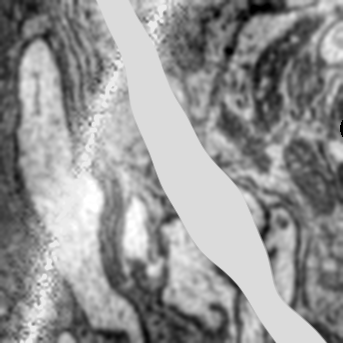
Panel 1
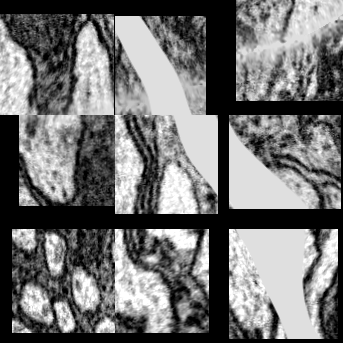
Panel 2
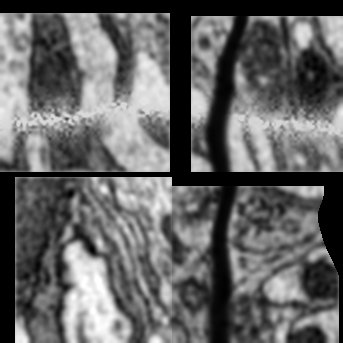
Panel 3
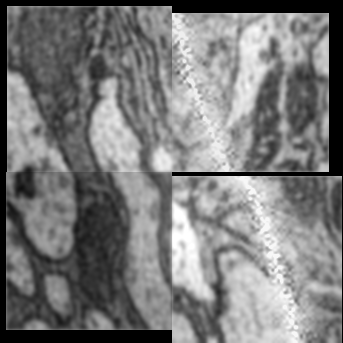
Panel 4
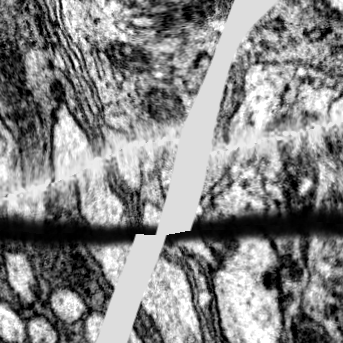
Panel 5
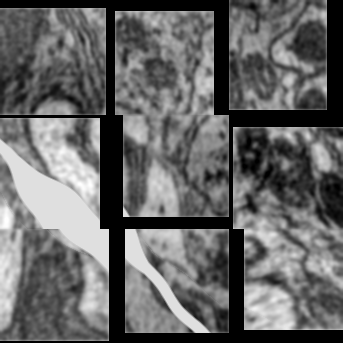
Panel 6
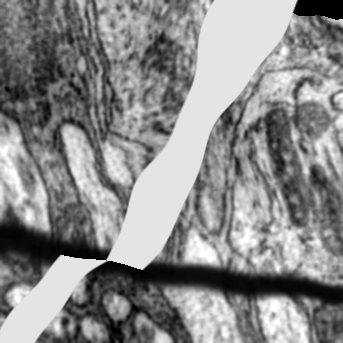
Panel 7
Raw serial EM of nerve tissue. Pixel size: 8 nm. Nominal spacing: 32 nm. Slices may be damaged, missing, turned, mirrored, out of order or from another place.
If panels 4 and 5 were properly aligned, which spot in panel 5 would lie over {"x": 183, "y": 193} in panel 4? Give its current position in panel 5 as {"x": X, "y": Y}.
{"x": 158, "y": 195}

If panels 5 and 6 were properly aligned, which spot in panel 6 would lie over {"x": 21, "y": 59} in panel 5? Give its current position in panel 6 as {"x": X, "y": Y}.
{"x": 33, "y": 41}

